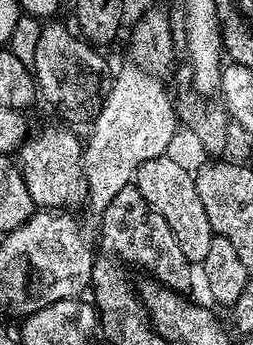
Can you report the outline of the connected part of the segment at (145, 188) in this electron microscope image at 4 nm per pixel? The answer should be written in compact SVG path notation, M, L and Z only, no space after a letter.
M166 154L143 162L137 170L135 187L155 211L163 214L163 222L171 226L171 234L175 234L175 242L179 242L190 265L201 266L205 263L215 233L211 222L207 222L207 210L203 210L194 173L189 173L179 161L171 157Z

